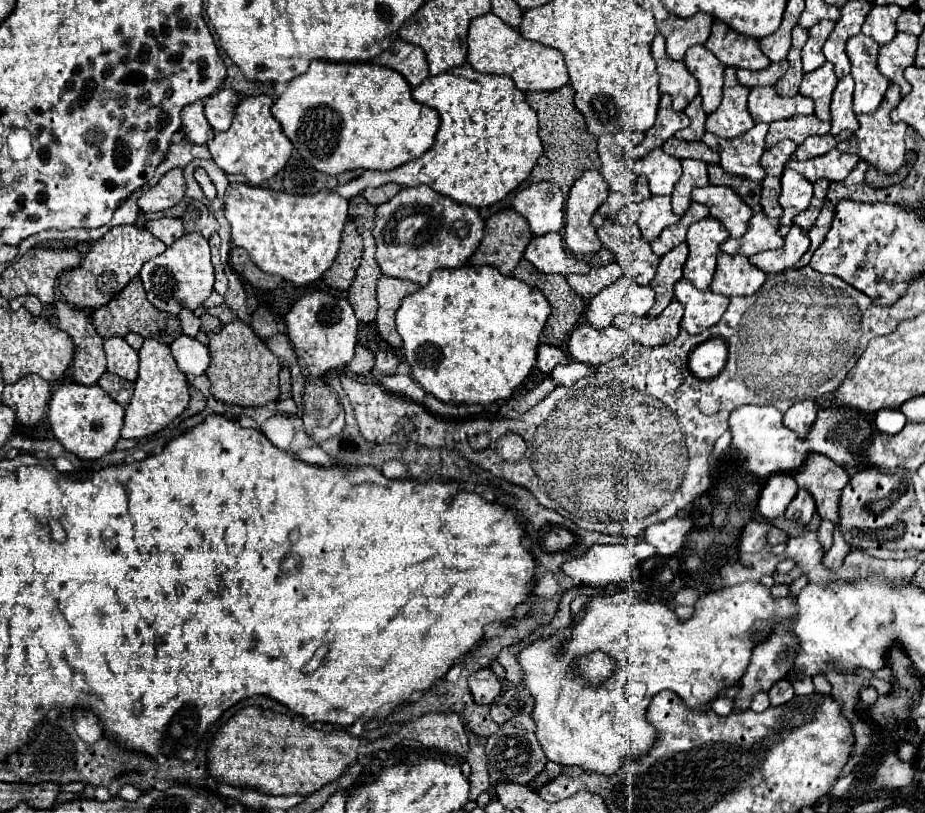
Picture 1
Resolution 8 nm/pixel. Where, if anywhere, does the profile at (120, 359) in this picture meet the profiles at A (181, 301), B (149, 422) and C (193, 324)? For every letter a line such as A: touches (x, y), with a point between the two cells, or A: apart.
A: apart
B: touches (138, 367)
C: apart

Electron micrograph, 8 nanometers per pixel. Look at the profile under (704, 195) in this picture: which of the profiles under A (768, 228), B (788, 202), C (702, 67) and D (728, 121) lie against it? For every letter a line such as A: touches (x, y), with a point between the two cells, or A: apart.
A: touches (747, 226)
B: apart
C: apart
D: apart

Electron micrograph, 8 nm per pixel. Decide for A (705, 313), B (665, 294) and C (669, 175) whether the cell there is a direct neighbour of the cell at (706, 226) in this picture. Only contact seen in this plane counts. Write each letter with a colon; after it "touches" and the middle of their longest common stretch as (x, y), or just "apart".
A: touches (693, 284)
B: touches (685, 259)
C: apart

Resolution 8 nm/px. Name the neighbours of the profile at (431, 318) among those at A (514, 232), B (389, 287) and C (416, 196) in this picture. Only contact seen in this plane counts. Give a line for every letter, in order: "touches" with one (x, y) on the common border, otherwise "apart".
A: touches (491, 266)
B: touches (395, 315)
C: touches (440, 268)

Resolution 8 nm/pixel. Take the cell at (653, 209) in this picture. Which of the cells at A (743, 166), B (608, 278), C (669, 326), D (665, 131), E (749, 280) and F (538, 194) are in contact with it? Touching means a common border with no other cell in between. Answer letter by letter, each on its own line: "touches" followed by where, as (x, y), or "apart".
A: apart
B: apart
C: apart
D: apart
E: apart
F: apart

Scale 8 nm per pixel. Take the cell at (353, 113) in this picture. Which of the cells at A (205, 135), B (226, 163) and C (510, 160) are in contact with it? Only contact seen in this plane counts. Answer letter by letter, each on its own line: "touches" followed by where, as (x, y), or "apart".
A: apart
B: touches (281, 127)
C: touches (427, 149)

